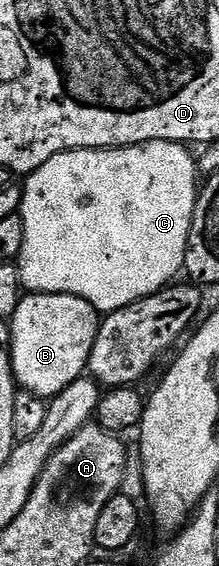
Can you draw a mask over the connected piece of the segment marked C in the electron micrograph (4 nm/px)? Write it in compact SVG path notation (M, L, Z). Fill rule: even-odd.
M149 141L132 147L100 147L97 151L66 151L41 165L36 171L26 176L23 188L23 205L21 214L25 225L25 241L17 260L19 281L22 290L36 295L72 295L89 301L96 311L110 313L125 309L134 303L140 303L145 297L157 292L178 280L183 271L185 253L189 245L189 229L195 212L195 202L201 190L201 172L197 166L196 156L190 155L182 143L173 141Z

